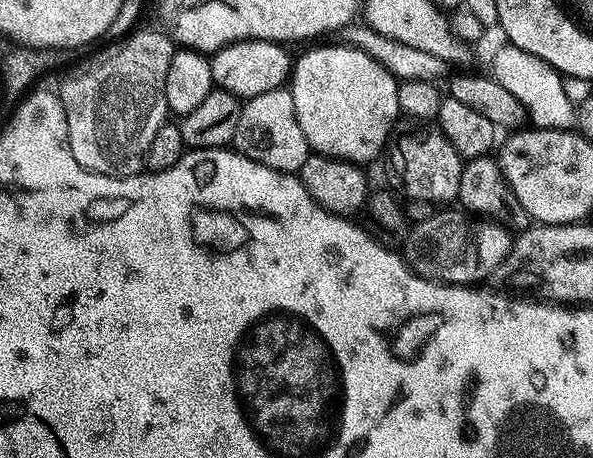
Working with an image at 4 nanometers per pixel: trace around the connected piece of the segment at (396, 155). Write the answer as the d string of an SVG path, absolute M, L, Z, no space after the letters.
M410 126L414 128L406 128L395 131L388 141L388 156L390 152L390 168L394 171L394 176L398 179L398 184L407 193L409 199L428 199L433 201L435 205L442 206L445 200L451 202L457 201L458 191L460 190L460 174L462 173L463 158L457 150L452 146L452 142L448 142L448 138L444 133L439 132L434 126Z

